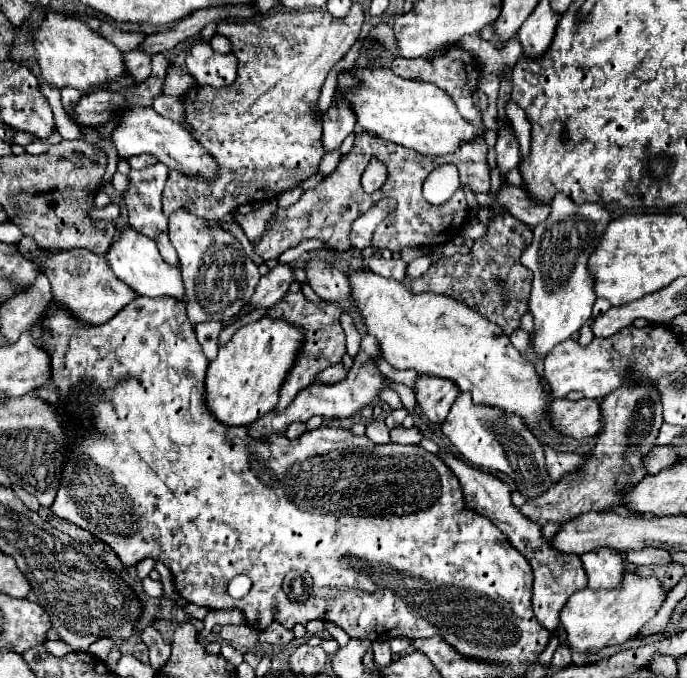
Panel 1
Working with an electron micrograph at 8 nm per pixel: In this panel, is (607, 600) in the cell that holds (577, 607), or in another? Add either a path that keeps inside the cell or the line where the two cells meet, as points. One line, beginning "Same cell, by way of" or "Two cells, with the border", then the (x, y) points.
Same cell, by way of (592, 607)

